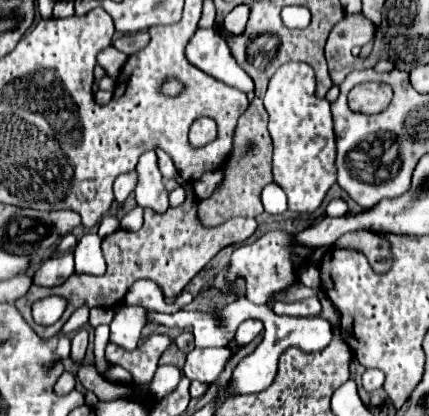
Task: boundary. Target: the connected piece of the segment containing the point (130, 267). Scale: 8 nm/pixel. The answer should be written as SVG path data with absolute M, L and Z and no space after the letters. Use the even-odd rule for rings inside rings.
M186 184L184 188L188 192L188 198L182 206L168 208L164 214L158 214L152 208L146 208L144 226L138 232L116 230L102 240L102 250L104 250L104 258L106 258L106 266L108 266L104 276L74 274L74 276L70 276L70 280L66 280L58 288L32 286L26 296L16 300L16 308L26 318L26 322L36 330L36 334L40 338L48 340L48 338L56 336L62 330L60 326L82 304L102 302L102 308L112 308L114 304L118 304L118 300L124 300L130 286L140 278L148 278L148 280L158 282L160 288L164 290L166 298L176 298L184 290L184 286L210 262L212 256L216 256L222 248L226 248L230 244L238 244L238 242L248 240L256 232L258 222L254 218L234 218L234 220L228 220L226 224L222 224L218 228L202 228L202 224L198 220L198 214L196 214L196 204L198 204L196 194L192 192L190 184ZM52 294L62 296L68 302L66 310L64 310L64 316L58 322L58 326L54 326L54 328L36 328L36 324L32 320L32 304L36 300L42 300L42 298L52 296Z

